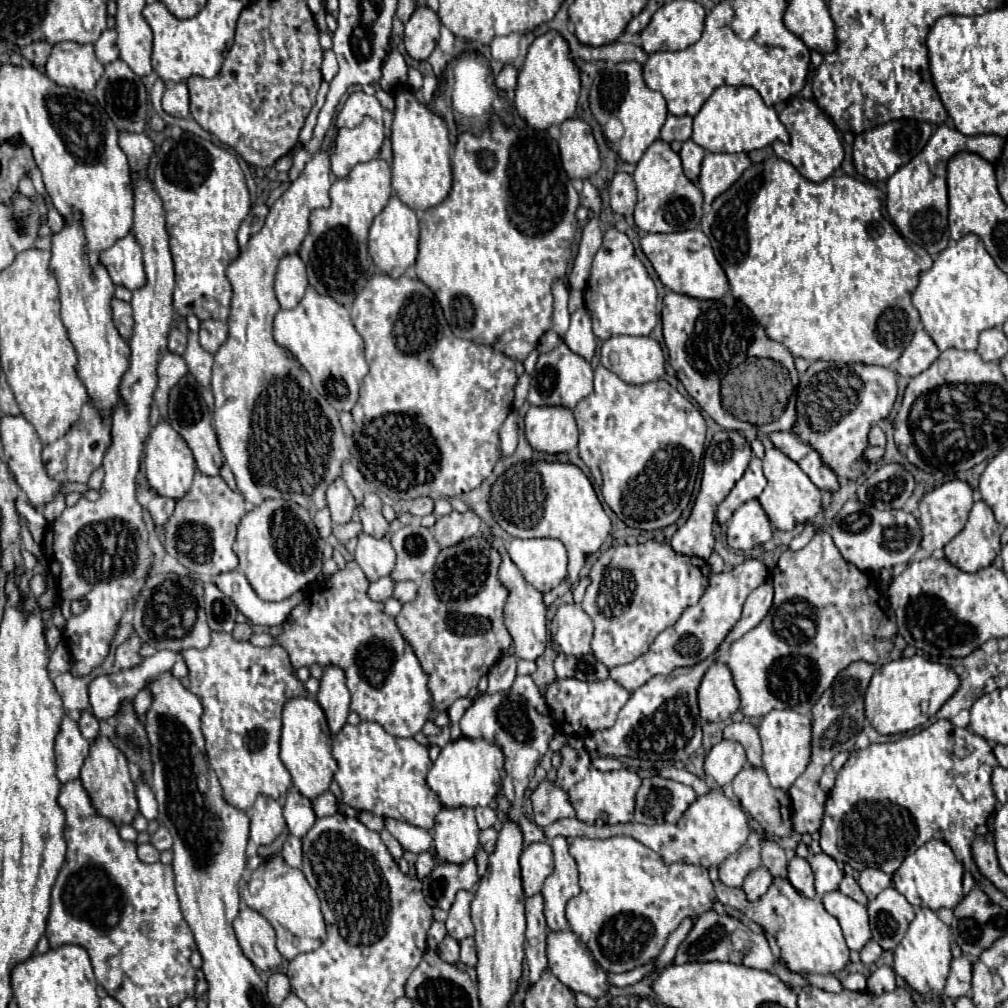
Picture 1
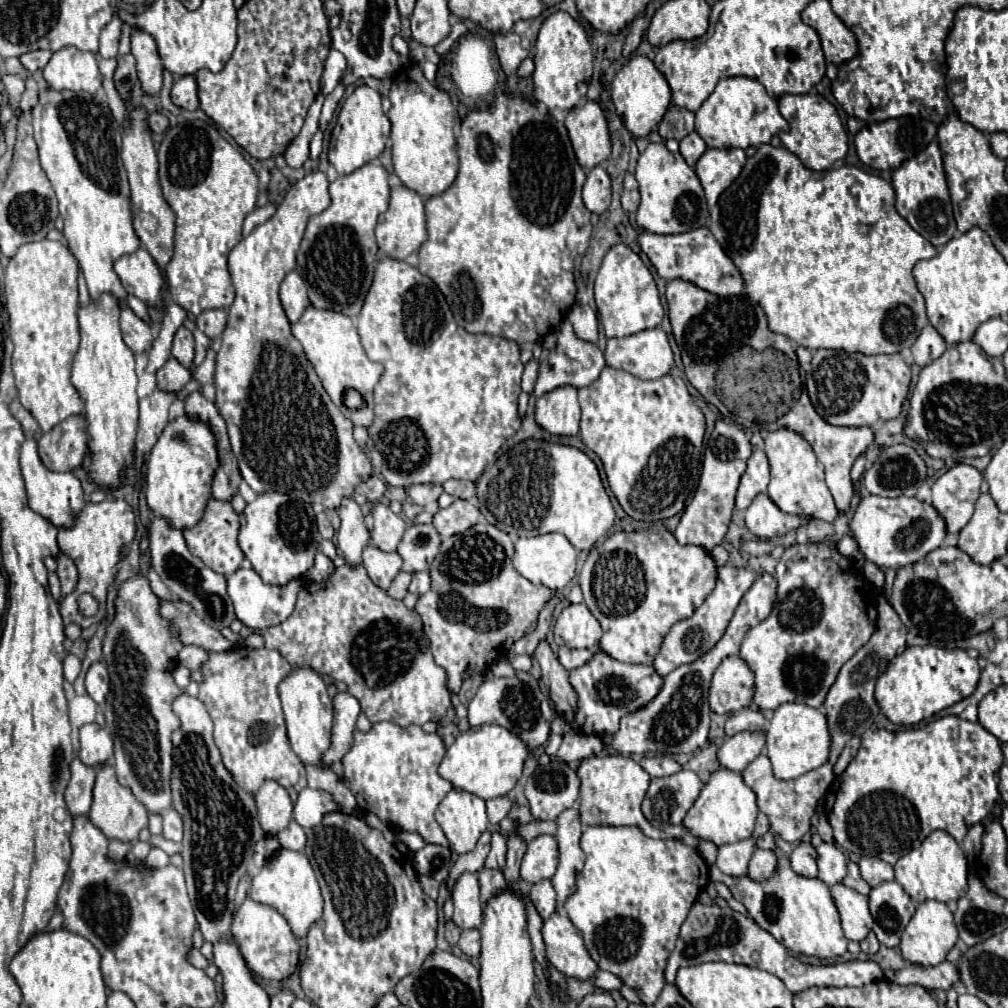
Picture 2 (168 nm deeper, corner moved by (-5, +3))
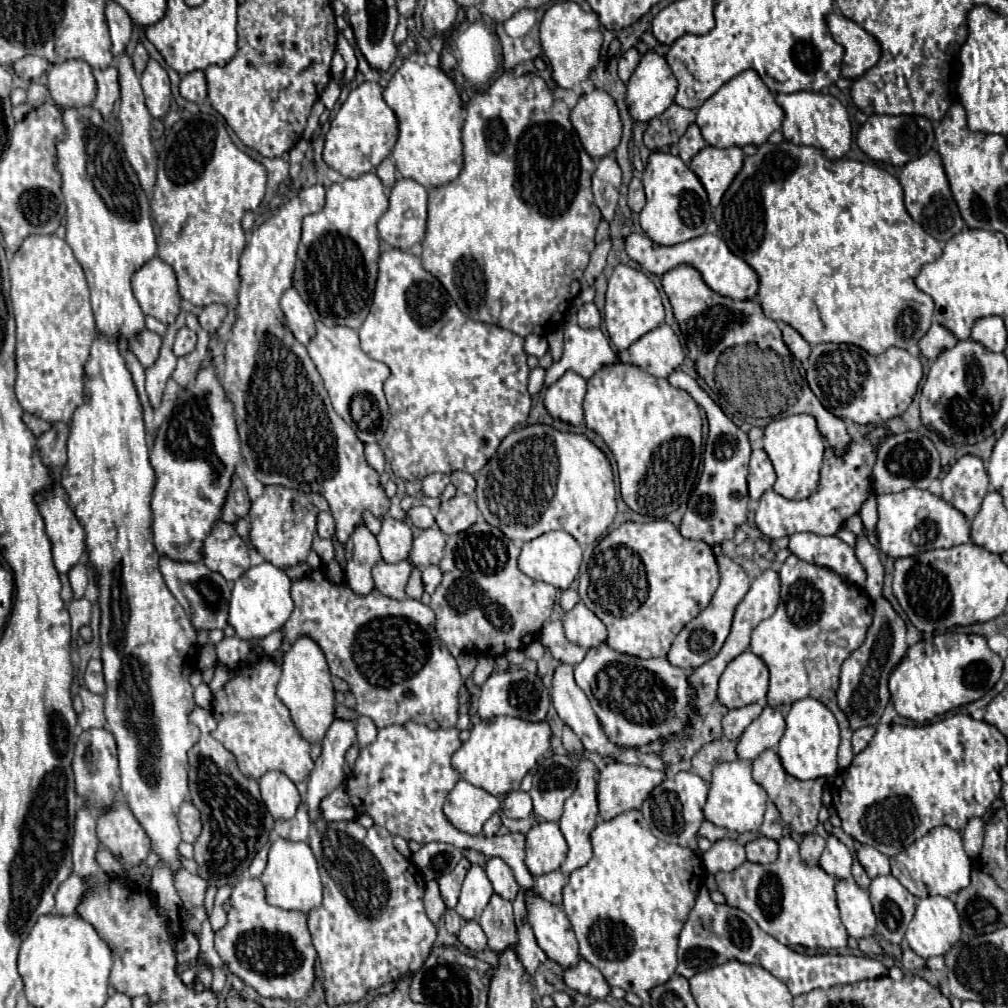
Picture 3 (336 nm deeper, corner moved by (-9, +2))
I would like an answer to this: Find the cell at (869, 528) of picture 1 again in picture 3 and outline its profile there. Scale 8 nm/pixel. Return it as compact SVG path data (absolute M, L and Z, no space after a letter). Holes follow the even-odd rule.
M907 488L895 494L879 494L877 496L877 538L881 552L893 558L917 556L935 548L953 548L971 540L971 528L967 518L955 510L949 502L939 496L933 496L929 490Z

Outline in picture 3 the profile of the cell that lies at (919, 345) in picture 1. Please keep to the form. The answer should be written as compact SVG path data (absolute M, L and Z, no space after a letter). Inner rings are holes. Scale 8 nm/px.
M933 322L929 332L921 338L919 348L921 348L921 354L925 358L935 360L943 350L953 348L955 344L957 344L957 338L947 328L943 328L939 322Z

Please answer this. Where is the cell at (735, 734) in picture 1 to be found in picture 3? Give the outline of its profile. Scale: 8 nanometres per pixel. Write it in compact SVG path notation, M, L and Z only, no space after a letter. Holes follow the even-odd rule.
M755 702L755 704L747 704L747 706L743 706L743 708L733 708L733 710L729 710L729 712L723 716L723 720L721 720L725 738L729 738L729 740L739 740L741 734L743 734L743 730L761 714L761 710L763 710L763 708L761 708L757 702Z

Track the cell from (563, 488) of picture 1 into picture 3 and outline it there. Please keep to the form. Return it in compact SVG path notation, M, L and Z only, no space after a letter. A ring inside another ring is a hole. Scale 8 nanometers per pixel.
M529 424L509 432L499 444L495 456L477 474L475 496L483 518L517 544L529 542L549 530L565 530L581 546L593 544L613 524L617 514L613 470L605 452L585 434L561 432L547 424Z

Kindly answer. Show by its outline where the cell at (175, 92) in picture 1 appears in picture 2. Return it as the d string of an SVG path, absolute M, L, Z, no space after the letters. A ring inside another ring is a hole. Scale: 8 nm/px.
M185 75L175 81L175 85L171 89L171 101L185 111L195 111L199 107L197 83L195 83L193 75Z

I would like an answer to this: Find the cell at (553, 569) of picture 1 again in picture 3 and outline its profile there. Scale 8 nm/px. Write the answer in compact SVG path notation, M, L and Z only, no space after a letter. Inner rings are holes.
M563 530L547 532L547 534L523 544L521 556L519 556L519 570L533 580L547 582L547 584L555 586L557 590L567 590L579 572L581 556L583 556L581 548L571 534L567 534Z

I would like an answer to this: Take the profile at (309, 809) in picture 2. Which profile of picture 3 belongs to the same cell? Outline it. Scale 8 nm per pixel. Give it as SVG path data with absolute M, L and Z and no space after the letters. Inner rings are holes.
M339 786L337 790L333 790L323 802L321 802L321 812L323 812L323 820L331 822L331 820L353 820L355 818L355 808L345 792L343 786Z

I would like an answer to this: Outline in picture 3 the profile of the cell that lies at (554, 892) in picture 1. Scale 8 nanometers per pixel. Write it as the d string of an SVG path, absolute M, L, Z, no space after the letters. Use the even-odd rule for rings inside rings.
M563 726L563 734L561 734L561 740L563 740L563 746L579 760L577 764L577 788L575 792L565 800L565 810L563 810L563 816L559 820L559 826L561 826L561 832L569 844L569 852L567 852L567 858L565 862L561 864L561 872L565 876L569 876L573 870L585 866L591 856L593 856L593 848L591 848L591 832L595 828L595 822L597 822L597 768L591 760L585 758L585 750L583 750L583 744L579 740L579 736L575 736L575 732L567 726Z

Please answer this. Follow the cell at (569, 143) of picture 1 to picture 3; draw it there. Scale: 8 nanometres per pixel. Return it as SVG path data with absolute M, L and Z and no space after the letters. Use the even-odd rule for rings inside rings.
M599 88L579 98L577 106L571 110L571 124L577 130L583 148L595 160L611 154L621 140L623 124L617 104Z

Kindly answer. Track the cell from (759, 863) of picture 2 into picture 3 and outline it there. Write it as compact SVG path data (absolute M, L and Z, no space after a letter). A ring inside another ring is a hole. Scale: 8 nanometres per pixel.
M757 836L755 840L745 844L745 852L747 852L747 860L757 864L769 864L777 856L777 842L765 836Z

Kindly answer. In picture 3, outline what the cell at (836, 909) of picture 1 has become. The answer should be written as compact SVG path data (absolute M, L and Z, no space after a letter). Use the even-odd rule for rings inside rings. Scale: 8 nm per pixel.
M847 878L837 882L835 894L837 894L837 908L841 914L841 922L847 928L847 934L857 940L863 936L871 936L875 932L877 918L871 908L869 892L857 886L853 878Z

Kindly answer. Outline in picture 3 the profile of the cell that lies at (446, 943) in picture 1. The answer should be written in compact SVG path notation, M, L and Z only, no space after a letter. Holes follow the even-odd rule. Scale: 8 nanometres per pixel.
M445 910L445 926L451 934L457 934L459 928L461 928L461 916L455 912L455 910Z

